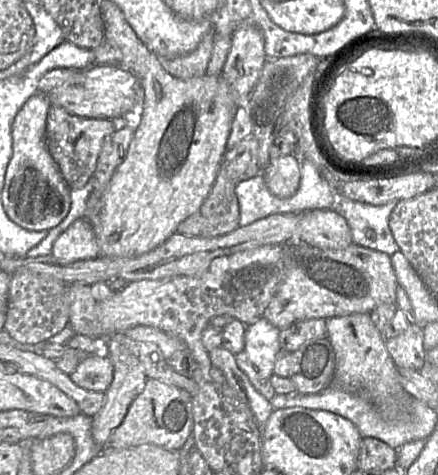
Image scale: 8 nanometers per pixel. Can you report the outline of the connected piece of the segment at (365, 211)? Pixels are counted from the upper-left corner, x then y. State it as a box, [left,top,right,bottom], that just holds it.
[332,195,400,256]

